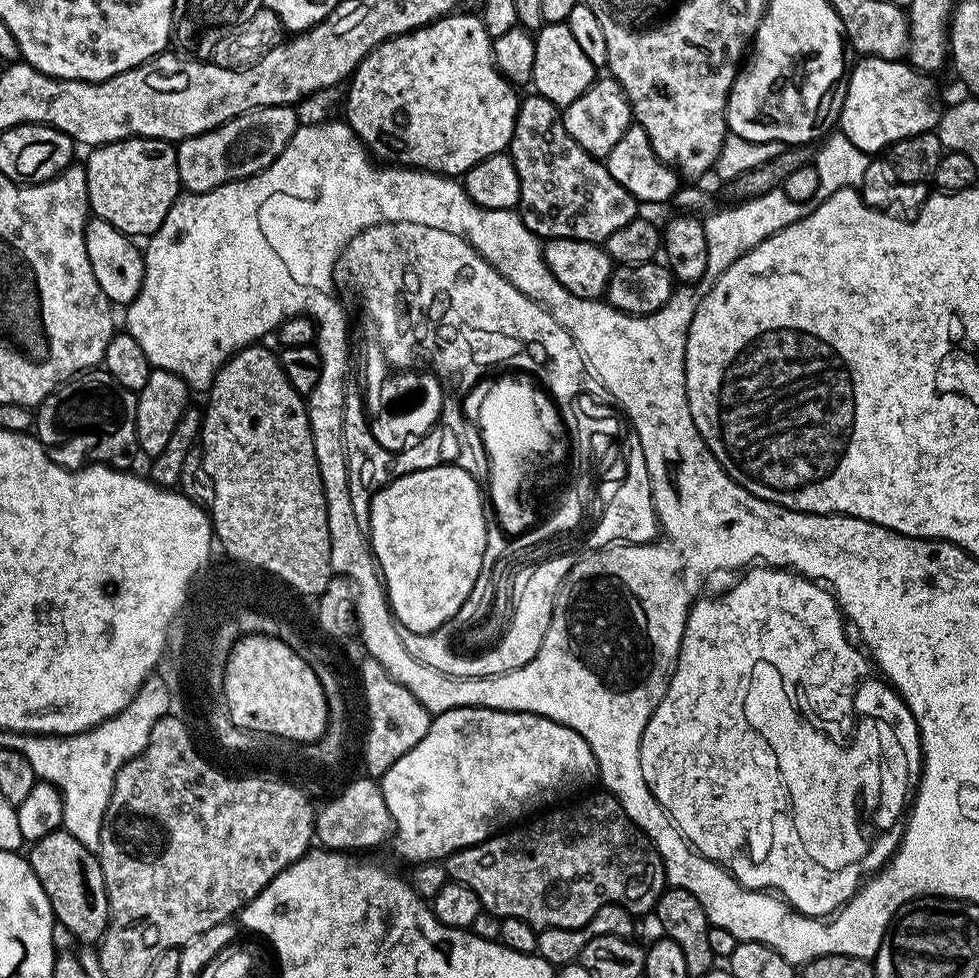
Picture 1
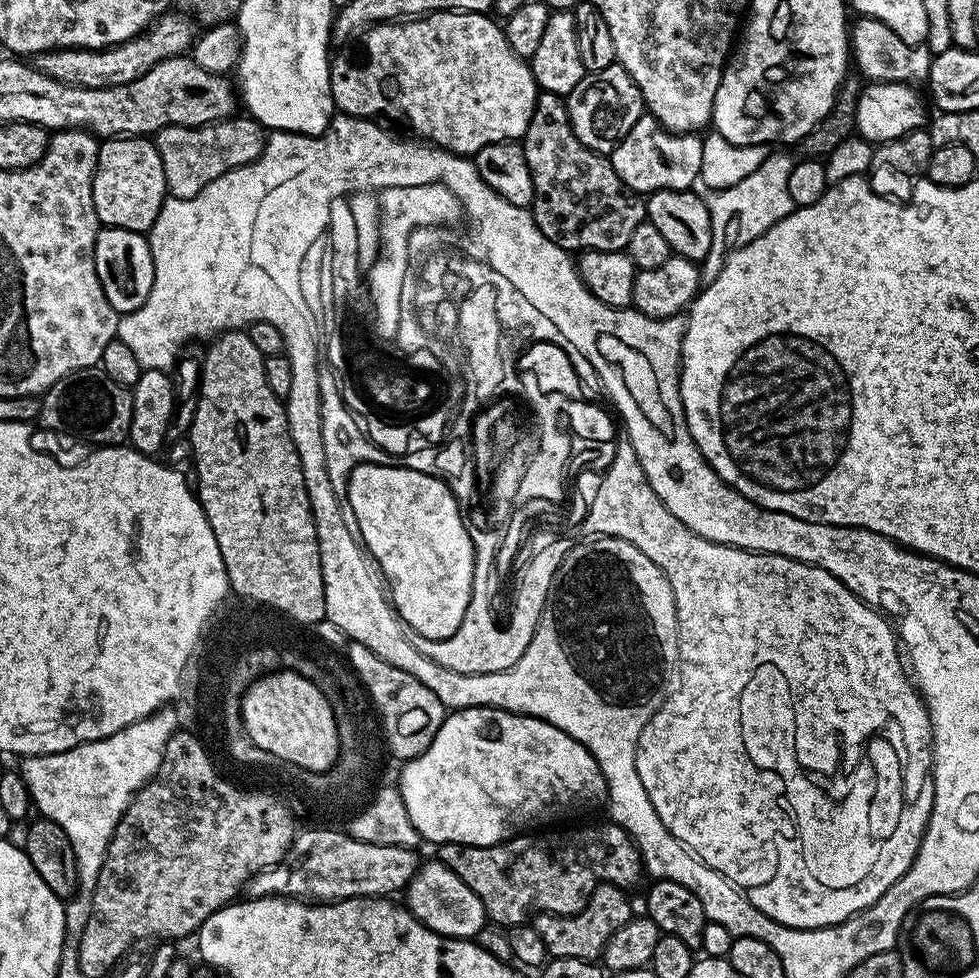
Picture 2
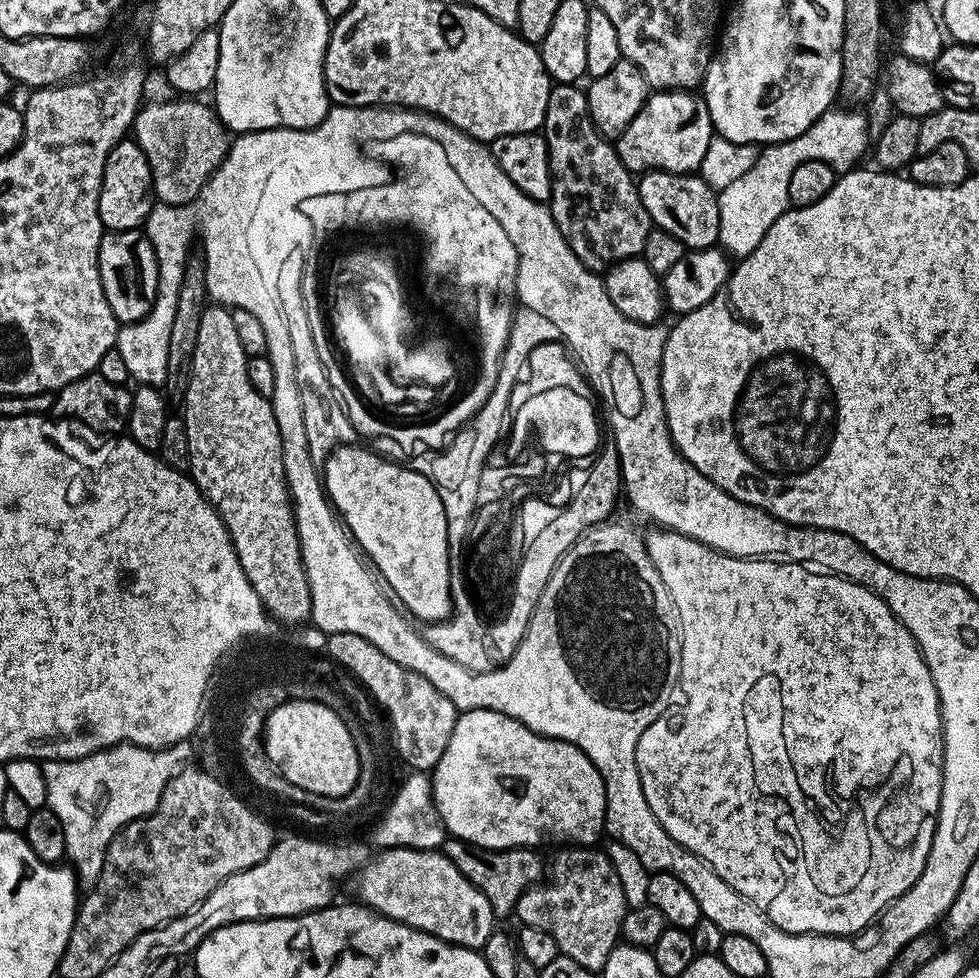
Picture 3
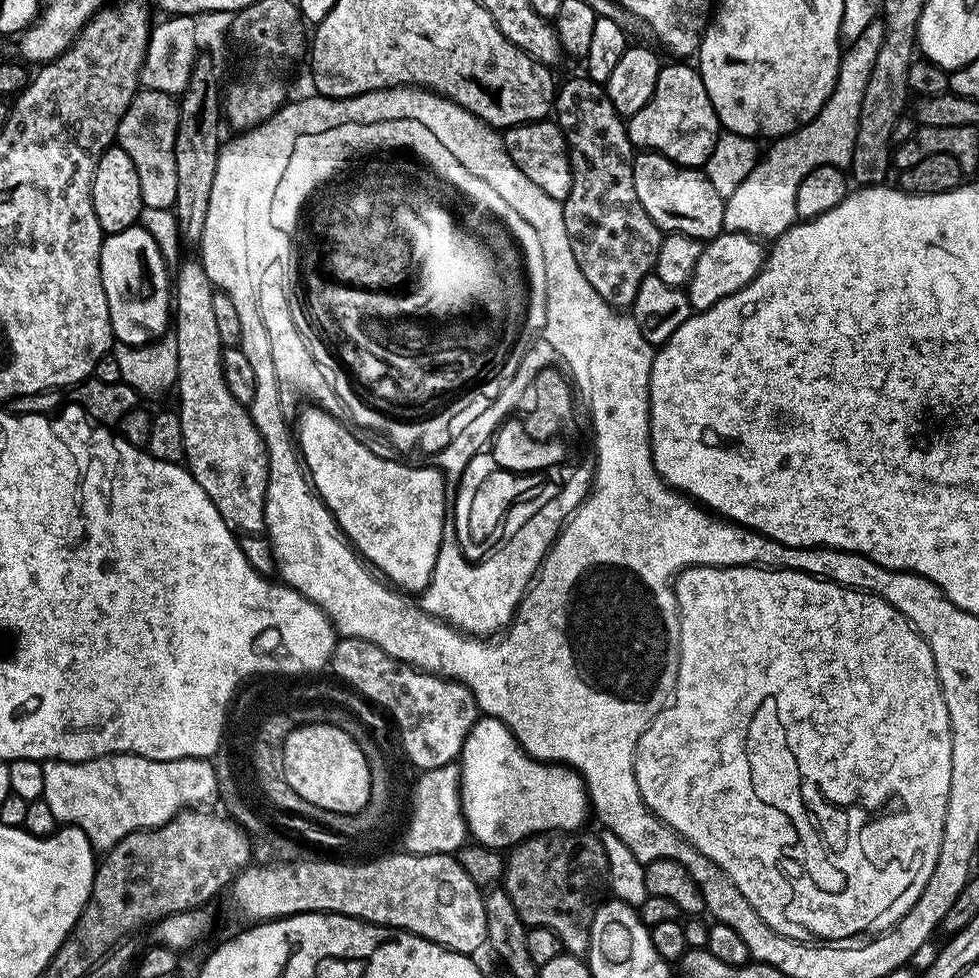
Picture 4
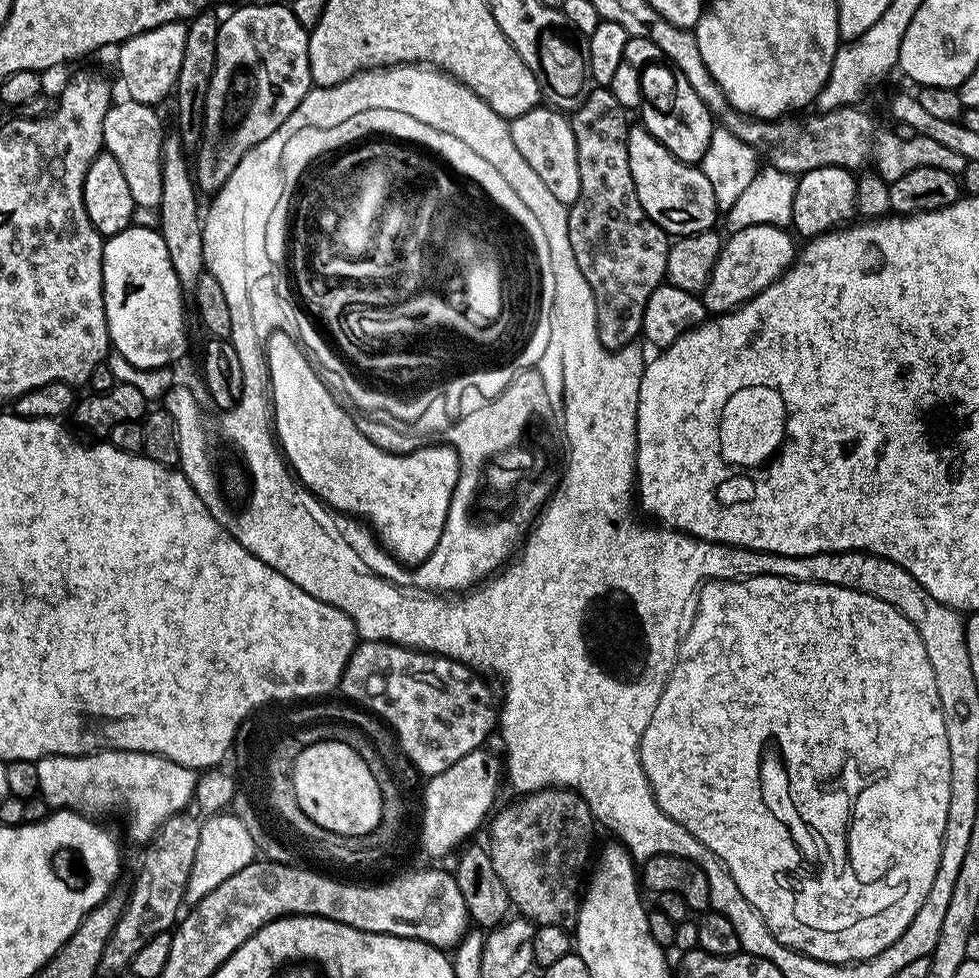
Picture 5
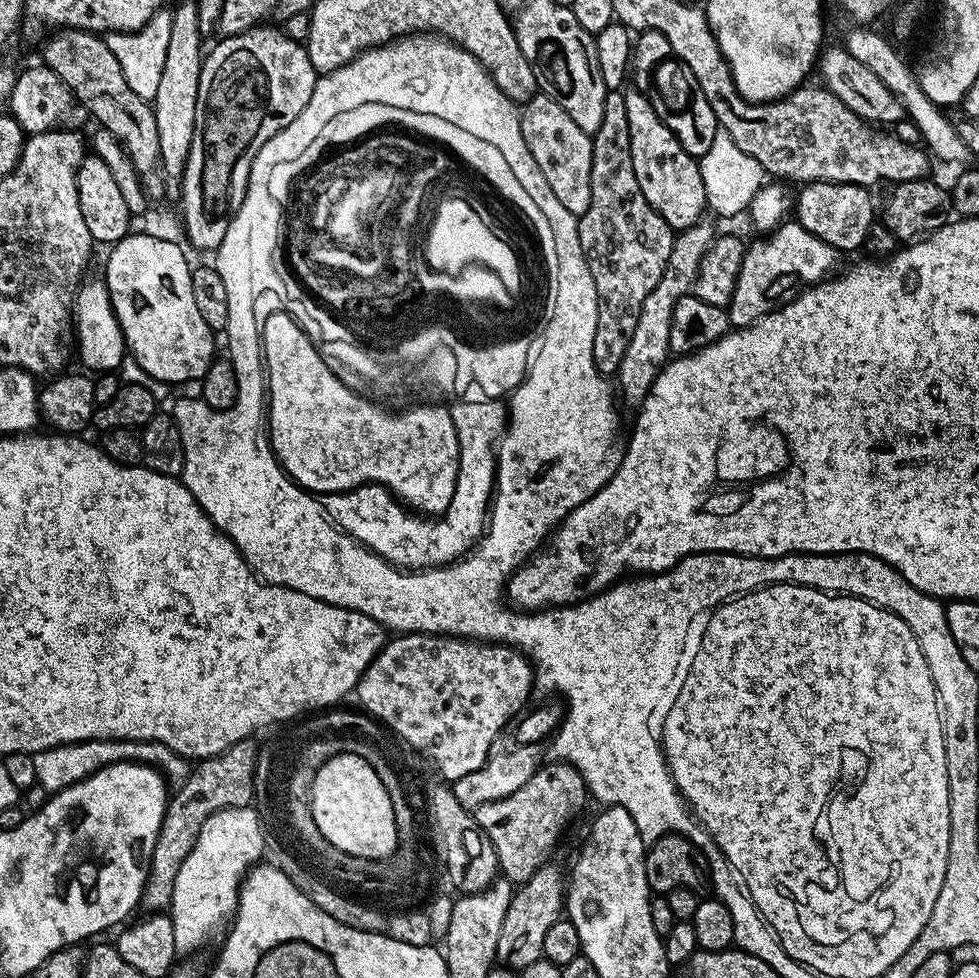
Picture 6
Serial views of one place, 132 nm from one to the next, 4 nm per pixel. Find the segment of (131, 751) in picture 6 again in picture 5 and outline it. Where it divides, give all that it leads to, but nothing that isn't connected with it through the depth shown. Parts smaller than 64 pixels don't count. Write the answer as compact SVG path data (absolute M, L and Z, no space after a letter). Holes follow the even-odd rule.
M106 748L82 756L44 756L35 761L39 795L52 810L71 810L85 814L121 808L128 815L128 836L147 842L160 824L192 803L197 773L152 752L119 752Z

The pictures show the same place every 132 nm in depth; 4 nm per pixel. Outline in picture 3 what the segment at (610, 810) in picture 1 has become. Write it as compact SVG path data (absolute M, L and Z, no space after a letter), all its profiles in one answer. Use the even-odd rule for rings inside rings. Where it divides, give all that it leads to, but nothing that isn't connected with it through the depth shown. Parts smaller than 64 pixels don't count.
M445 839L442 851L454 866L490 902L493 917L511 917L516 911L518 898L533 884L539 884L546 876L546 860L539 856L536 848L478 848L469 846L464 840Z

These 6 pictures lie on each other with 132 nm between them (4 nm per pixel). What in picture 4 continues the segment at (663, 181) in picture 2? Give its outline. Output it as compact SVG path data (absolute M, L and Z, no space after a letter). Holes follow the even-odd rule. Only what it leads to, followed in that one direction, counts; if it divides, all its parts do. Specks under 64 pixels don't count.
M688 62L672 63L676 64L665 63L661 67L650 102L627 121L628 137L633 149L656 152L684 168L699 169L710 158L720 137L720 120L699 71Z

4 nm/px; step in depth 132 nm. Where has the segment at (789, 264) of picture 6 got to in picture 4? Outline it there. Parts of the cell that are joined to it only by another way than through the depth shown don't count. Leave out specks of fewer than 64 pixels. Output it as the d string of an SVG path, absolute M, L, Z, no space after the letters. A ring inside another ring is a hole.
M721 232L713 240L707 241L694 266L694 274L686 285L688 301L696 312L704 312L712 308L722 298L732 296L746 287L760 272L764 264L766 248L754 236L741 232Z

